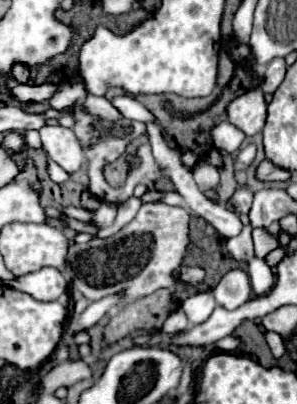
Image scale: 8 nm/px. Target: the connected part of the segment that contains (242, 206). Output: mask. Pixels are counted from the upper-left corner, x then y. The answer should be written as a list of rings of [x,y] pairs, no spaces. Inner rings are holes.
[[[237,189],[231,197],[231,203],[233,203],[233,209],[237,213],[249,213],[251,209],[251,201],[253,201],[253,191],[249,189]]]

